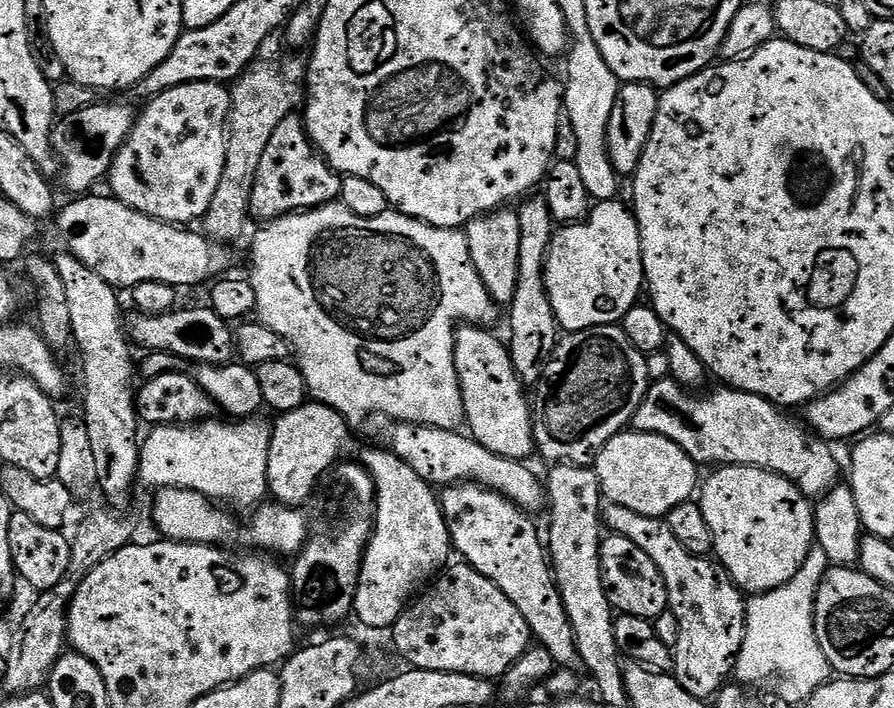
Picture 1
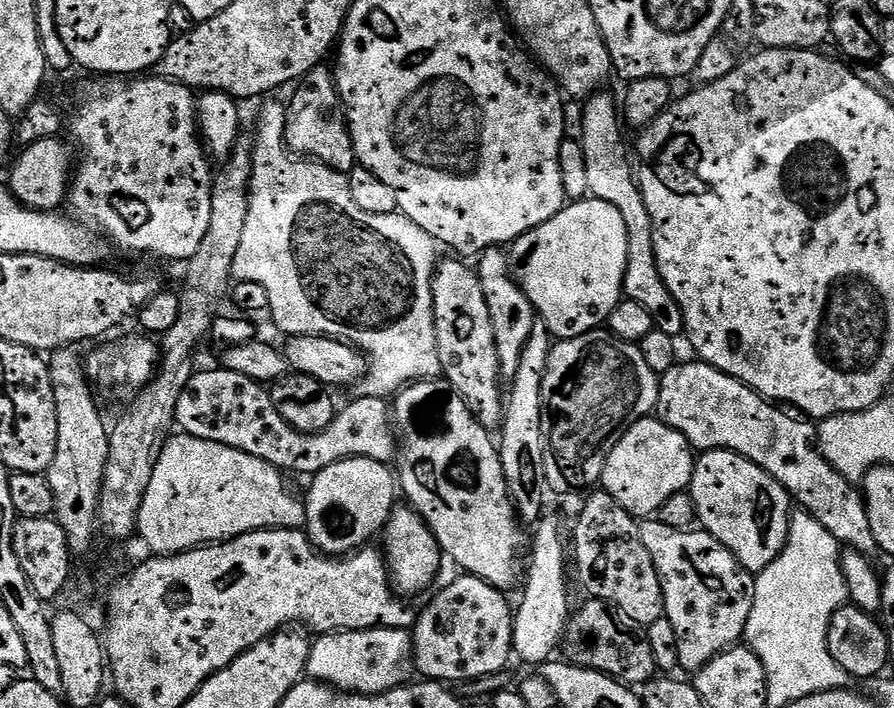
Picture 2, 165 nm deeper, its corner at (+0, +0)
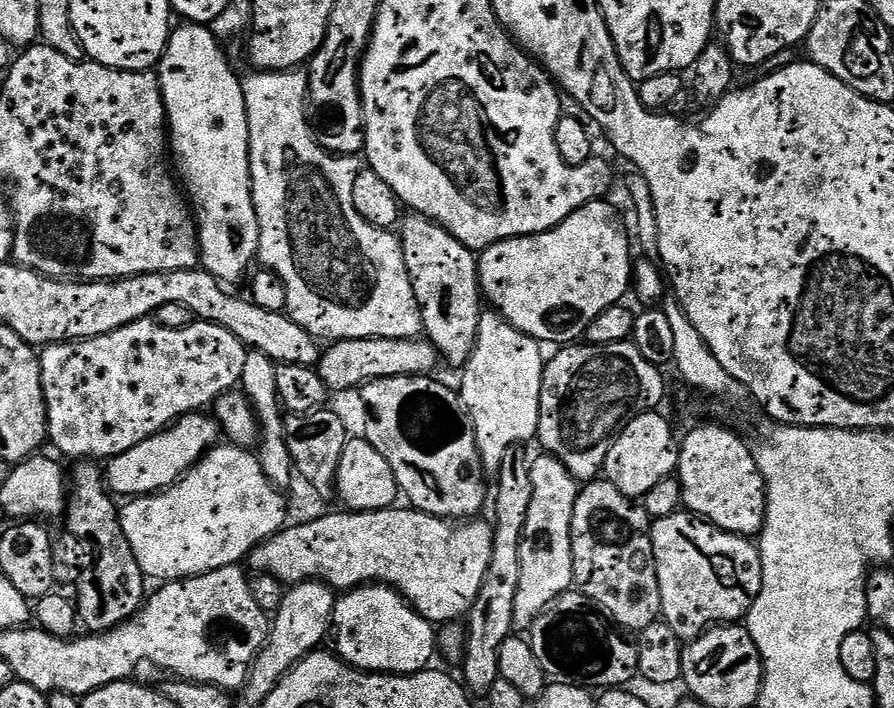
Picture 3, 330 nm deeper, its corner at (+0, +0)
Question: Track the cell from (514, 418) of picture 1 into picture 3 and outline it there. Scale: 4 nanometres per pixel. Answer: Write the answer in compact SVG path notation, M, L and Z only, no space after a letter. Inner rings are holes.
M419 214L409 217L402 224L404 232L400 236L400 245L416 301L420 303L423 335L435 346L443 363L445 360L446 363L453 364L456 370L463 369L476 345L482 311L477 253L458 242L458 238L451 236L436 221Z

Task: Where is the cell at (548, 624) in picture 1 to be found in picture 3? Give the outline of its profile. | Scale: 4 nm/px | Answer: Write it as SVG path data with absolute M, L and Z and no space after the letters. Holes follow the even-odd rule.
M431 375L427 376L395 376L394 378L382 378L381 380L370 380L367 384L359 389L358 395L364 399L364 404L368 407L368 421L364 424L363 439L370 442L370 446L374 446L374 450L378 450L378 454L382 454L382 458L386 458L386 462L390 462L390 466L394 470L394 478L396 479L397 489L402 493L409 505L415 508L417 512L425 512L431 516L441 518L455 518L457 521L464 522L469 518L476 518L481 515L480 511L484 508L484 475L486 469L480 451L478 450L478 442L476 441L476 426L471 418L468 417L468 410L464 403L460 401L459 391L455 387L447 388L444 384L432 380Z

